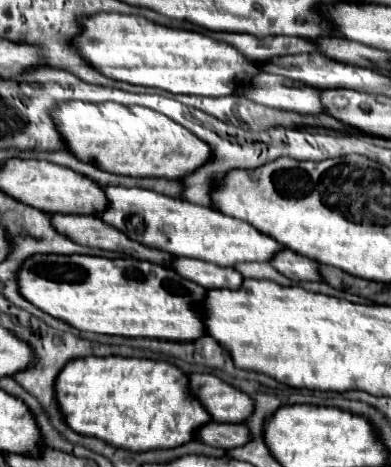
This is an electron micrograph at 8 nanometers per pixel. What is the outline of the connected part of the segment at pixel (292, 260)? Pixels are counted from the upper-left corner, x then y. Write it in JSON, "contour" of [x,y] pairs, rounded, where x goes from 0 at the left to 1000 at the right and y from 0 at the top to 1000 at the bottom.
{"contour":[[[719,537],[708,546],[708,555],[693,559],[693,567],[734,589],[749,602],[826,602],[821,597],[821,580],[816,580],[816,563],[801,555],[785,555],[754,537]]]}

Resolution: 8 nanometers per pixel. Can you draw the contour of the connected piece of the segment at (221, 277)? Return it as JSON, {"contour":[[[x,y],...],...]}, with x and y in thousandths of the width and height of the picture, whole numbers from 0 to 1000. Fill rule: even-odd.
{"contour":[[[453,550],[448,563],[437,563],[437,576],[448,576],[463,593],[499,602],[529,619],[606,619],[621,606],[621,589],[606,576],[555,572],[550,563],[524,563],[509,555]]]}

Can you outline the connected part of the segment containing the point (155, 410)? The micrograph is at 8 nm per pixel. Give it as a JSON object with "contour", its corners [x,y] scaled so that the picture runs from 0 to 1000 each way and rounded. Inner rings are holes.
{"contour":[[[217,764],[166,782],[151,799],[146,859],[176,914],[207,931],[233,931],[274,944],[289,957],[325,966],[391,966],[442,961],[499,940],[504,923],[540,901],[519,863],[483,837],[483,807],[453,782],[402,769],[345,769],[345,764]]]}

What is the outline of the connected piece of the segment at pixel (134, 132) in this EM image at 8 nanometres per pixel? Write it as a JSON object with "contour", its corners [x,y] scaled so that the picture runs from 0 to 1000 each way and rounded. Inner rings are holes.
{"contour":[[[176,216],[130,238],[136,259],[171,302],[182,328],[279,370],[330,379],[468,383],[540,340],[540,315],[499,285],[376,229],[320,229],[299,221]]]}

